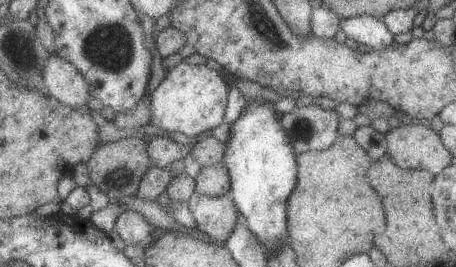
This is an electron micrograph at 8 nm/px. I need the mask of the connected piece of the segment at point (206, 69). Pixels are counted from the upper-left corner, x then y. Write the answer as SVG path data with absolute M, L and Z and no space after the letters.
M180 62L165 72L164 79L152 92L153 109L150 124L170 133L183 133L189 137L210 134L225 122L231 86L223 75L209 65Z

